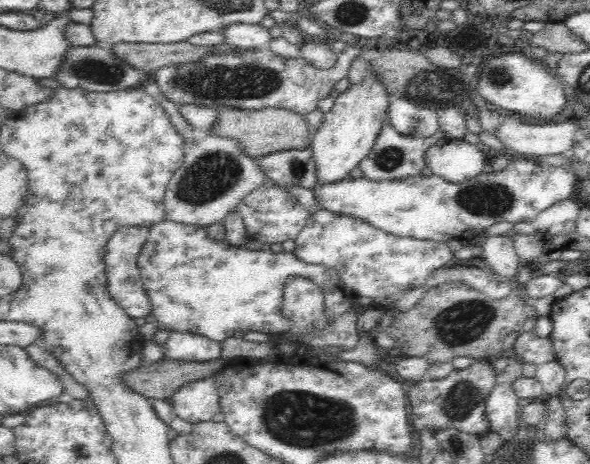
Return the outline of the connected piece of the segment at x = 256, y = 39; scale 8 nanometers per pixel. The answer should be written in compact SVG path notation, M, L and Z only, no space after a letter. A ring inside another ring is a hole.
M234 23L223 28L220 33L225 42L241 51L257 51L267 47L271 36L269 31L259 24Z

